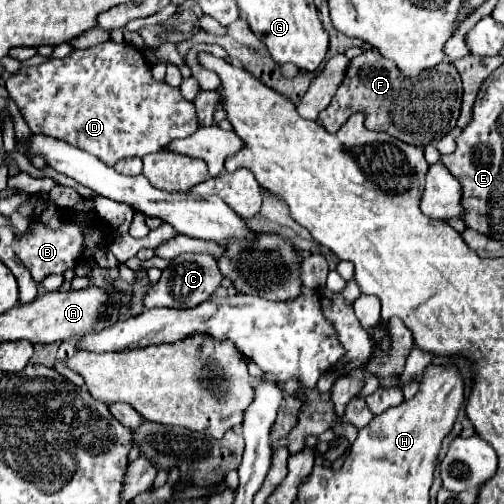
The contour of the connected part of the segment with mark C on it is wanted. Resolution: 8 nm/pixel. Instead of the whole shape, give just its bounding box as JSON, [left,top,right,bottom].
[144,254,222,308]

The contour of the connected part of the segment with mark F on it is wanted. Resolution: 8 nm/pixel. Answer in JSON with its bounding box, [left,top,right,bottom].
[318,48,462,146]

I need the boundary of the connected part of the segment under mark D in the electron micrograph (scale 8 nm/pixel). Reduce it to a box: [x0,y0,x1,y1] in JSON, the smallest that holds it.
[6,42,198,166]

